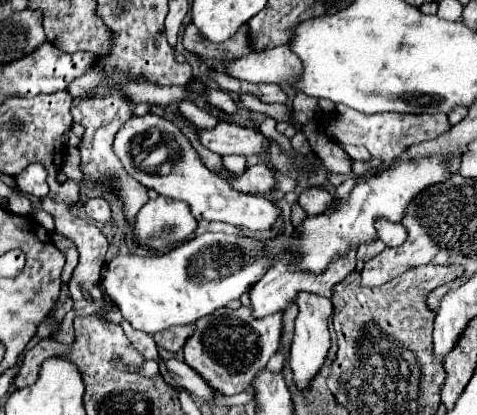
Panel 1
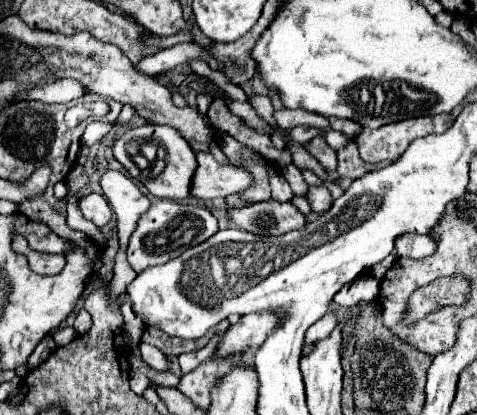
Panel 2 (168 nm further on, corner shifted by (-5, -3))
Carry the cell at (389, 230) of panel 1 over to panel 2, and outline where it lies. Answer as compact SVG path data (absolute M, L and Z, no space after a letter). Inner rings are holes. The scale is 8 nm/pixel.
M403 234L395 240L395 250L399 256L409 256L409 258L425 258L435 252L435 242L431 236L423 234Z

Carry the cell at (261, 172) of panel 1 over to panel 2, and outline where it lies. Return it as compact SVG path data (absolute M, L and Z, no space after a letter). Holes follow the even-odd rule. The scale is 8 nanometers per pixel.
M209 152L197 154L199 168L193 176L191 194L199 200L225 198L245 192L253 184L253 174L239 166L223 166Z

